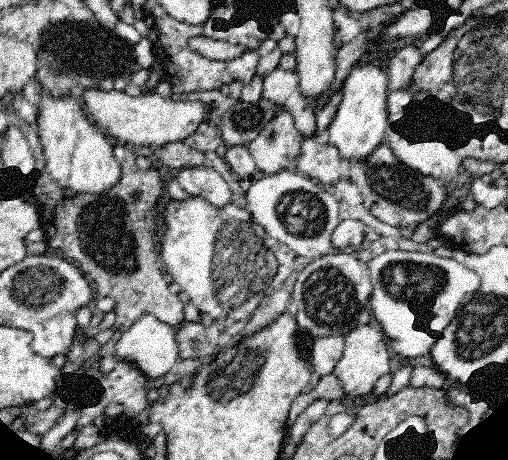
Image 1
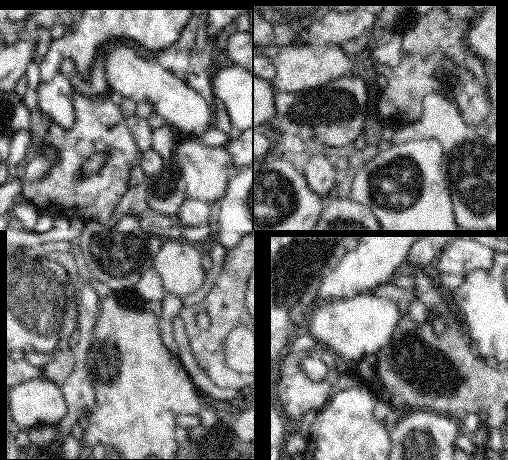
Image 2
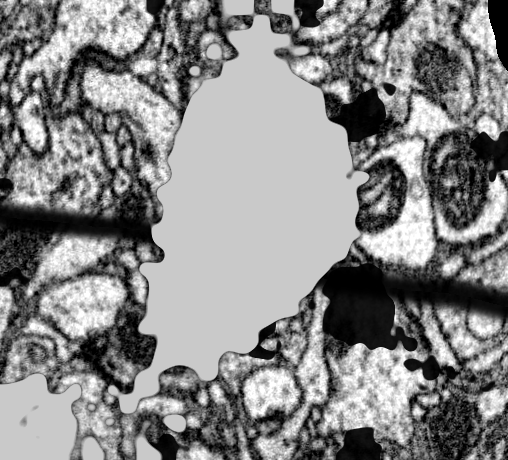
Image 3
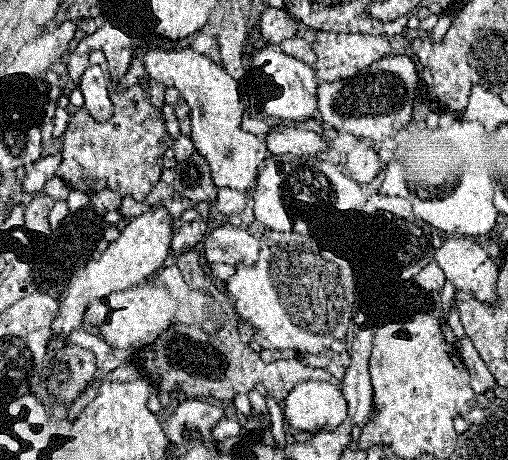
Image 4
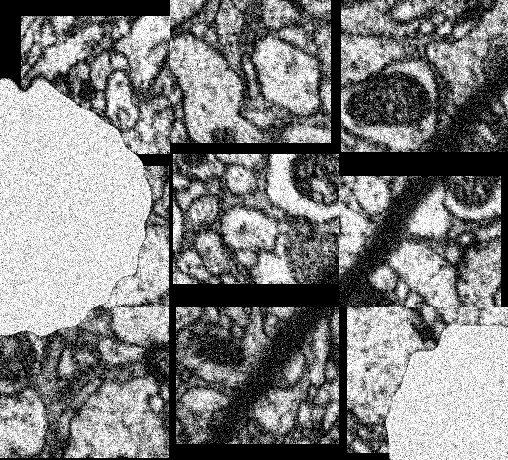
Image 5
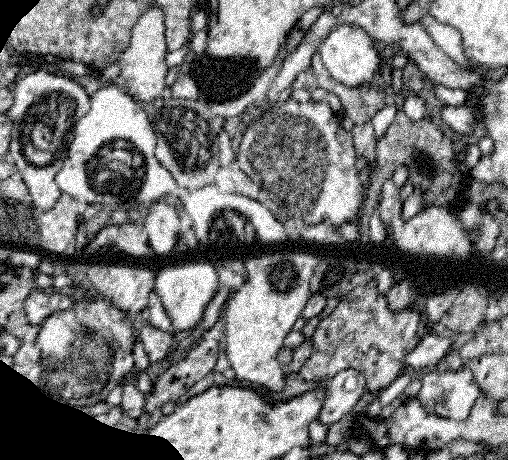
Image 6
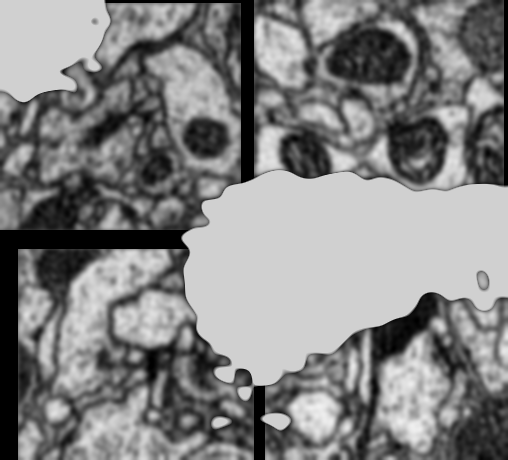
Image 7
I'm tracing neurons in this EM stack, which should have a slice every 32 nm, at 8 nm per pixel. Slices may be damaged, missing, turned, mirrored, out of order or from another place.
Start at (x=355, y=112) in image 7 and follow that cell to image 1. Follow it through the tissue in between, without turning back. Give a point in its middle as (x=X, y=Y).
(x=347, y=235)

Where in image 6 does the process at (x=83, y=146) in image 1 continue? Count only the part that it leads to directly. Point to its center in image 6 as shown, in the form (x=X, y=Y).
(x=429, y=246)

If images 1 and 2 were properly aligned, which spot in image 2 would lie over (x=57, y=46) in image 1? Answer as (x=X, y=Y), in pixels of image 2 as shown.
(x=284, y=287)

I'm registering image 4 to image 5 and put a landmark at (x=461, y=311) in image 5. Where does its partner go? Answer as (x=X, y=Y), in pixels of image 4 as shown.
(x=488, y=334)

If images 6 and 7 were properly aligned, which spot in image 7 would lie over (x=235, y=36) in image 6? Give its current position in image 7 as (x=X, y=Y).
(x=411, y=352)

